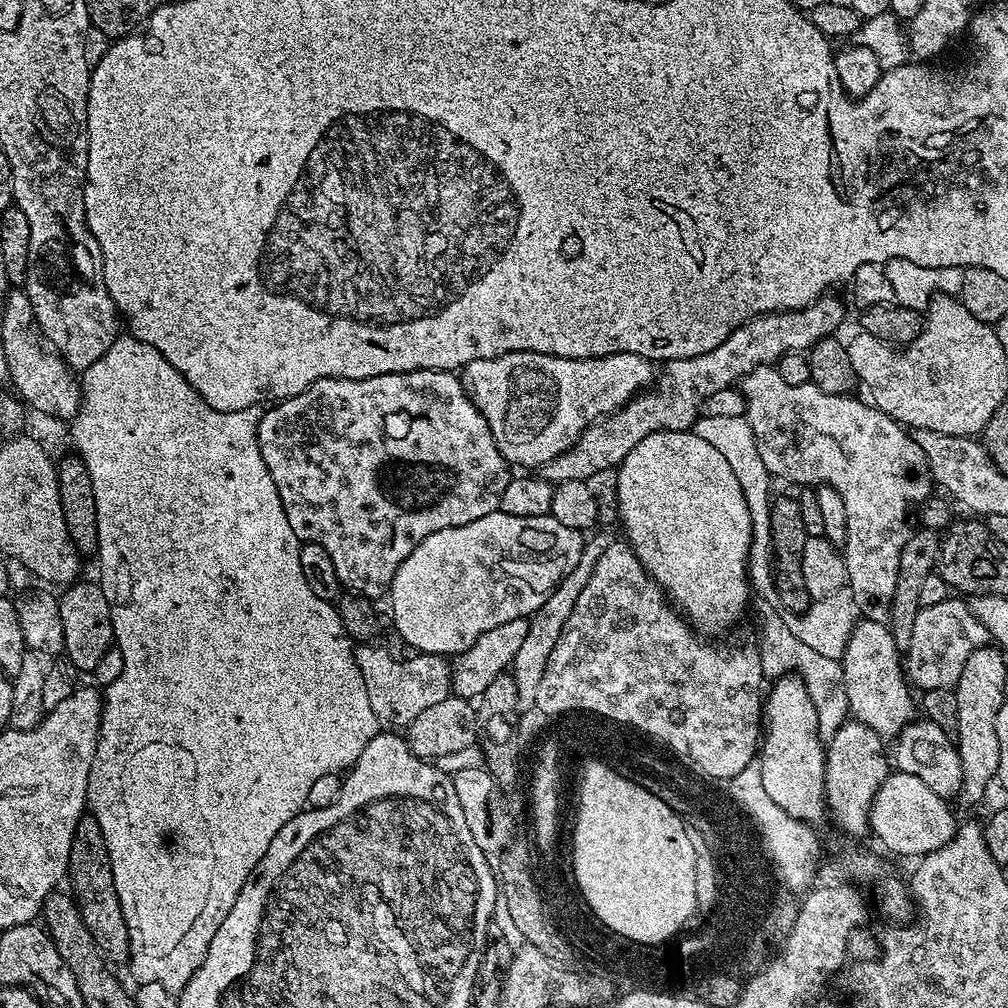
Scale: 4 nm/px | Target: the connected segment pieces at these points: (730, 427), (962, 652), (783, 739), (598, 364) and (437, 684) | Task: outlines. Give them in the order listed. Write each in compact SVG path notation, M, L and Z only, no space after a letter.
M701 415L690 431L698 434L698 438L710 442L710 446L714 446L714 450L718 450L722 458L726 458L730 470L734 470L734 478L738 478L738 486L742 486L742 494L746 498L752 523L752 541L748 551L748 582L750 584L756 580L756 584L768 584L768 574L773 570L770 497L773 495L774 480L769 476L766 465L762 463L762 457L758 454L758 442L754 442L754 430L750 430L747 415L738 418Z
M955 598L938 602L938 606L926 606L914 618L914 630L910 634L910 646L903 657L903 668L917 689L928 691L938 687L955 689L958 678L966 666L966 658L974 650L985 647L990 637L986 626L978 622L971 607Z
M796 674L781 676L771 688L762 704L762 716L767 721L762 747L758 752L762 786L770 798L795 819L805 822L815 822L814 820L820 820L823 816L825 819L826 744L818 735L819 722L814 703L807 694L806 686Z
M507 352L498 354L498 358L478 358L470 362L459 373L459 378L464 393L471 398L482 418L486 418L486 426L490 426L490 434L494 434L494 442L509 465L521 464L524 467L521 469L536 470L558 458L558 454L570 450L588 425L611 412L617 412L633 396L649 387L654 380L654 364L638 354L625 352L590 358L558 358L541 352Z
M372 642L361 643L355 649L355 654L358 670L364 679L366 698L370 698L370 706L381 725L412 724L414 718L422 714L422 710L438 706L438 702L442 702L452 692L452 669L445 657L421 652L399 660L392 658L383 646L376 646Z

